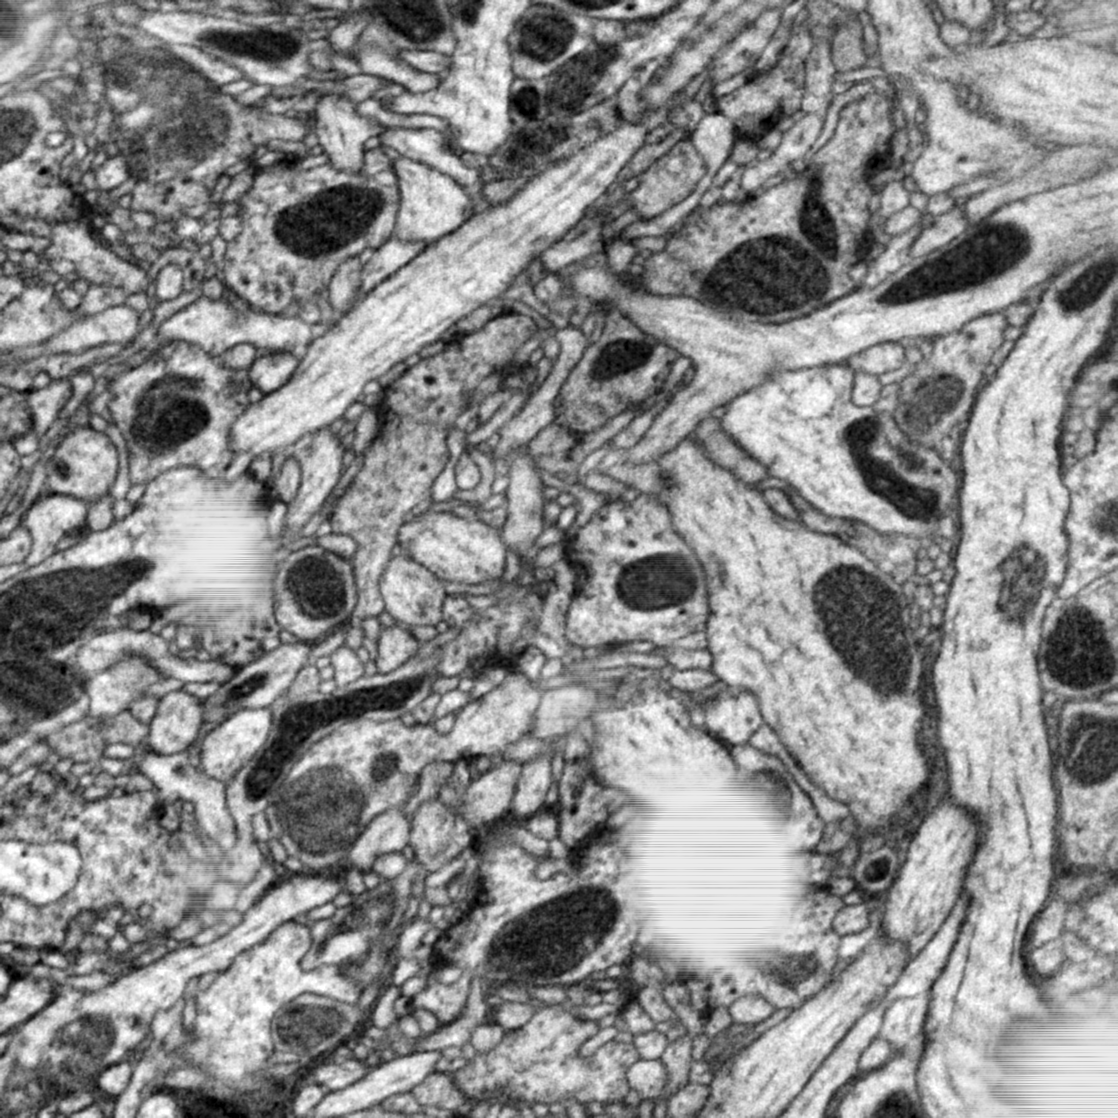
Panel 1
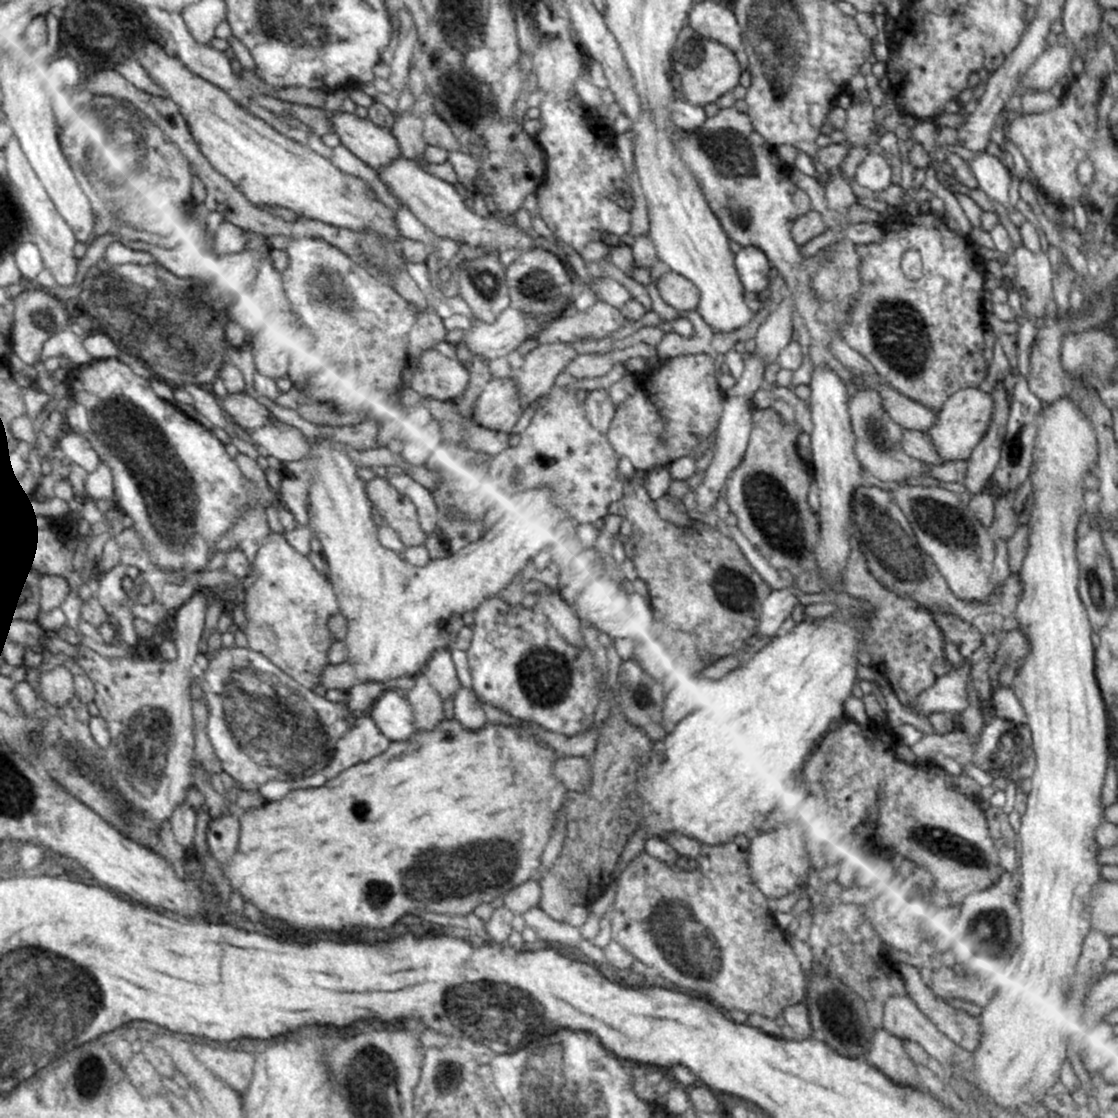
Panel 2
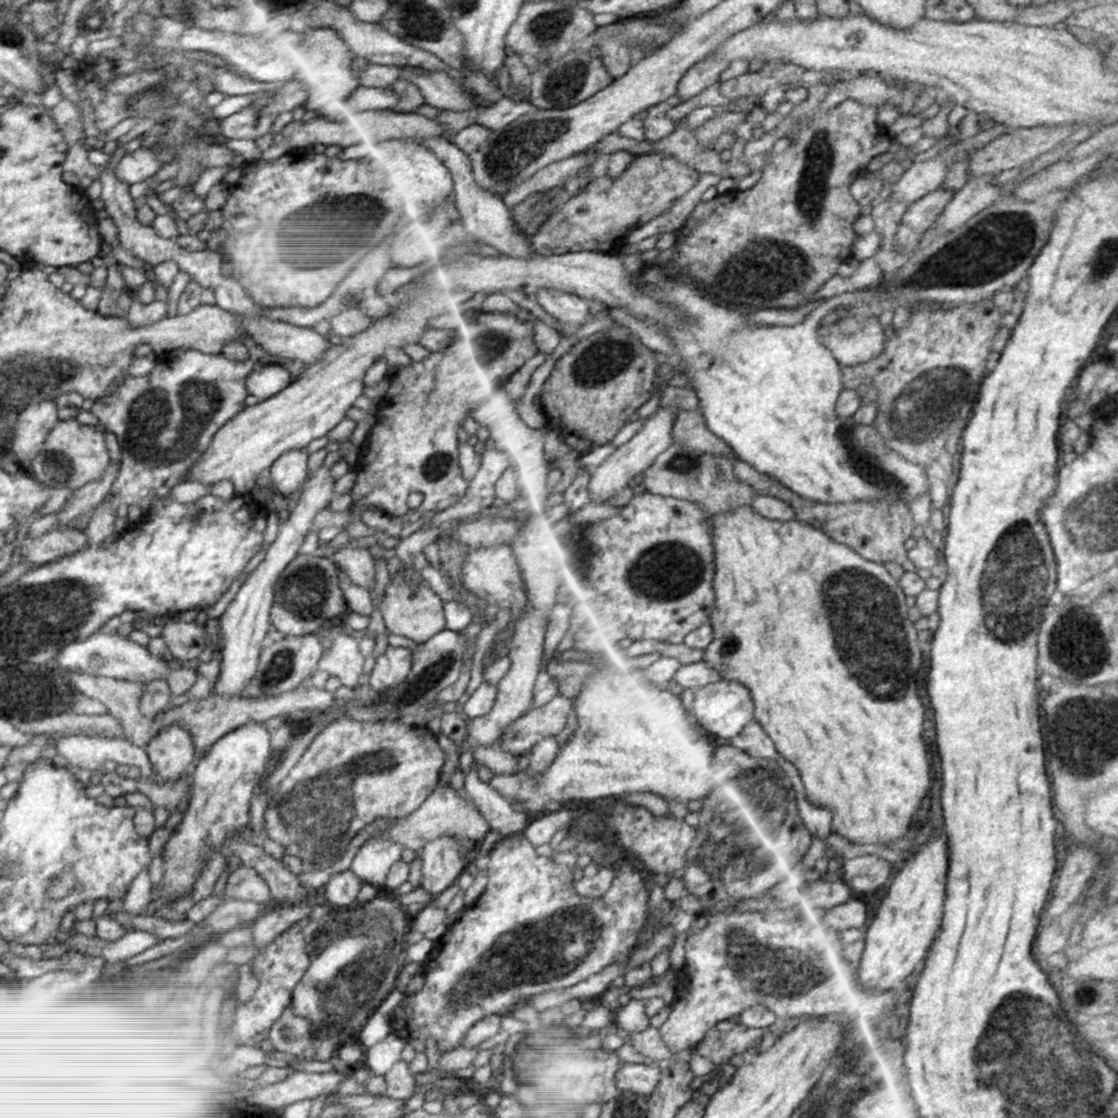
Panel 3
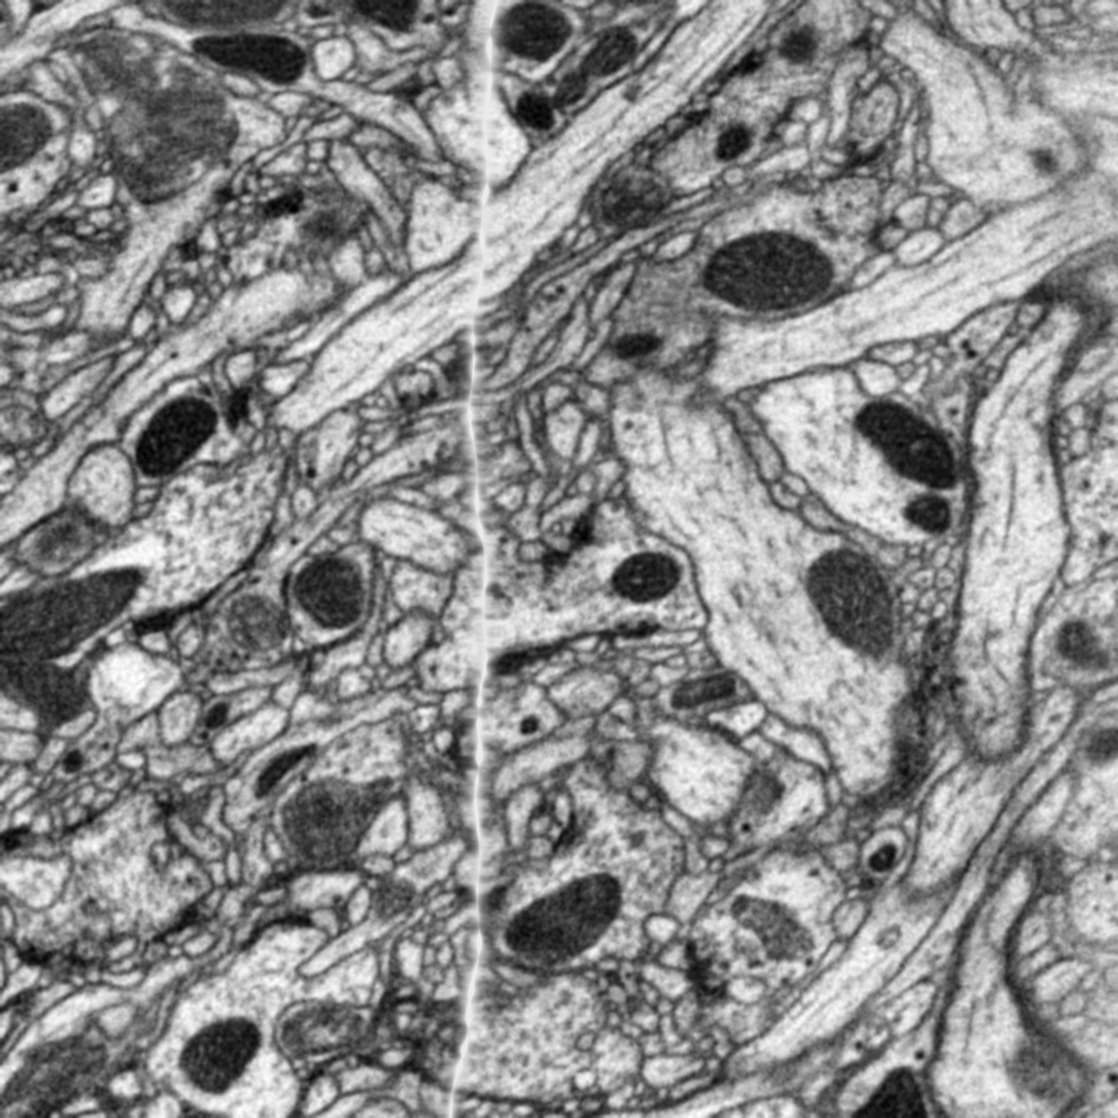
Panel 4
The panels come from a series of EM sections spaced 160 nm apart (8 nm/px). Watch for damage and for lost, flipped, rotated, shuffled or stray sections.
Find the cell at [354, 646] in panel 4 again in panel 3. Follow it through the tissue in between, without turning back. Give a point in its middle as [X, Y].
[415, 447]

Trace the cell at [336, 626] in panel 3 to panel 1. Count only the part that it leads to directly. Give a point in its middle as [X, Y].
[348, 669]

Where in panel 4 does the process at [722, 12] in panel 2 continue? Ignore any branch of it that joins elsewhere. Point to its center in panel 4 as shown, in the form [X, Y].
[85, 379]

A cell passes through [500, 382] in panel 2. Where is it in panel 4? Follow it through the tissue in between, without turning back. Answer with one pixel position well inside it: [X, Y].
[414, 590]

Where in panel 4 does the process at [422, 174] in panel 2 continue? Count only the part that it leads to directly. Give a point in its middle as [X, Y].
[323, 453]

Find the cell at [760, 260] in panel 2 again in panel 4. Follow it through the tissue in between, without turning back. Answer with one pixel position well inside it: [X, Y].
[279, 381]

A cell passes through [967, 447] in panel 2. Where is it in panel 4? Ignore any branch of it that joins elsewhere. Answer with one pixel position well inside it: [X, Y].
[439, 224]

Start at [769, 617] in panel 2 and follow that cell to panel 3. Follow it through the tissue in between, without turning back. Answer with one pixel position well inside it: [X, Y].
[565, 307]

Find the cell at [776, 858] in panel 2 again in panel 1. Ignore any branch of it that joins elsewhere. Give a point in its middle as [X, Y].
[885, 358]

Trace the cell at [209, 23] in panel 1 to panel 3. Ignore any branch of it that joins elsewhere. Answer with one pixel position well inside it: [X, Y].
[260, 61]

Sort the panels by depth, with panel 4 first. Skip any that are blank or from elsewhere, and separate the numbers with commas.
4, 1, 3, 2

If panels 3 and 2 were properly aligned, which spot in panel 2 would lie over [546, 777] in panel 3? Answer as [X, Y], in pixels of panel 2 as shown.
[351, 534]

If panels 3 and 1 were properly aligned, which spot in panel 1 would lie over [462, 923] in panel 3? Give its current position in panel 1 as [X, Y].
[459, 918]

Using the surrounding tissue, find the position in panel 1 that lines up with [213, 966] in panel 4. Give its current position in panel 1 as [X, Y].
[213, 959]

